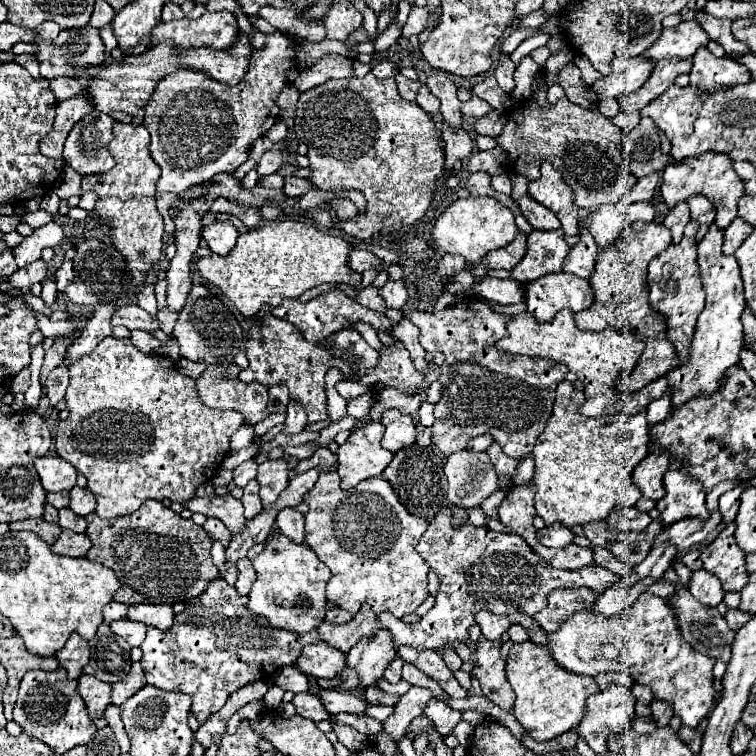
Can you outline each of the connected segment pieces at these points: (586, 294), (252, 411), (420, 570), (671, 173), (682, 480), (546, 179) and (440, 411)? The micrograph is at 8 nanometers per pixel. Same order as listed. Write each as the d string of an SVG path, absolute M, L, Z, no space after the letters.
M561 271L539 277L525 285L525 303L527 311L539 323L547 323L561 309L571 309L577 313L591 307L593 291L587 279Z
M209 365L197 379L201 401L213 409L235 409L253 425L263 421L267 411L267 387L261 383L241 383L237 377L227 379L223 367Z
M323 473L311 491L303 497L303 503L309 505L305 513L305 539L307 545L317 553L317 557L331 569L331 579L327 583L327 599L337 607L357 613L363 605L369 605L375 613L391 611L395 617L413 613L427 599L427 571L429 565L415 551L417 541L427 529L425 519L413 517L399 503L395 491L383 477L367 479L351 491L339 487L339 473Z
M707 151L707 155L689 157L681 165L667 165L661 181L661 197L669 209L673 209L679 201L687 201L691 195L707 197L717 209L717 227L725 229L737 217L737 201L743 195L743 181L731 167L731 159L717 151Z
M673 461L665 473L665 497L659 503L659 521L663 525L677 523L679 519L707 519L705 493L699 481L687 477L681 471L681 463Z
M549 161L541 163L541 177L529 183L527 195L559 217L565 235L579 235L579 207L573 203L571 187Z
M467 297L455 305L449 305L443 311L425 313L425 311L403 311L405 319L411 319L421 331L419 341L423 349L431 355L443 353L445 363L441 365L441 401L435 403L435 423L431 427L433 431L433 447L441 451L443 455L451 455L455 451L461 451L467 447L467 443L483 433L491 433L495 441L499 441L505 455L523 459L531 455L535 441L539 433L545 429L553 403L555 403L555 389L559 381L565 379L565 373L569 371L565 365L547 361L547 359L531 359L531 357L519 357L511 353L501 353L495 349L495 341L503 339L507 335L507 321L511 317L495 313L487 303L481 303L479 299Z

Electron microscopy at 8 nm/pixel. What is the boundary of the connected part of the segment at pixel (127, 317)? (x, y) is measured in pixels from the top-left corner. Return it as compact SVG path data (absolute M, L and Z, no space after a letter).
M123 305L113 315L113 325L125 325L127 329L141 329L141 331L155 331L159 329L159 319L149 315L139 305Z

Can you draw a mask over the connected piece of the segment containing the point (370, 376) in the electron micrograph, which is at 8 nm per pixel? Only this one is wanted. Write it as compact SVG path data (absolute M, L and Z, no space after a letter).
M401 343L391 345L381 351L381 361L375 369L371 369L365 377L357 377L357 381L365 385L385 383L387 387L397 387L403 393L413 395L413 389L423 381L423 375L415 371L409 353Z

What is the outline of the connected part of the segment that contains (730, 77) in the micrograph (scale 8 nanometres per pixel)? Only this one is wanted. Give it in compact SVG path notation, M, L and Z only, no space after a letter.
M707 47L693 55L693 69L689 73L695 91L719 91L719 87L735 87L751 81L749 69L731 57L713 57Z

